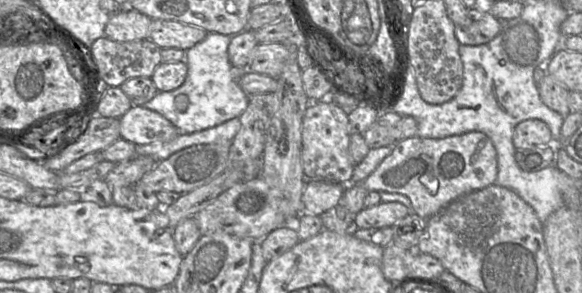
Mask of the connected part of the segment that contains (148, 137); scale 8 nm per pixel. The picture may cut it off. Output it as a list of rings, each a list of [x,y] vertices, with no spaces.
[[[133,105],[119,121],[121,138],[135,145],[166,142],[180,134],[168,119],[143,105]]]

